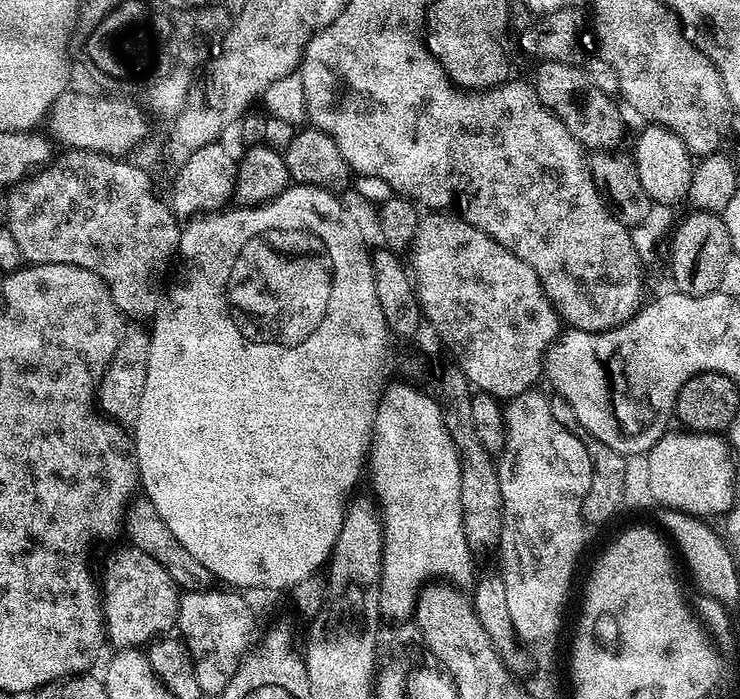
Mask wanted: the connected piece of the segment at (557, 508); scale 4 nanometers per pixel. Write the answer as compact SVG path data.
M540 390L524 392L507 401L504 424L508 434L503 452L498 456L498 478L502 486L504 521L498 551L498 569L506 584L507 607L513 633L519 636L544 636L552 628L562 628L564 603L572 588L576 559L584 548L586 525L582 515L584 499L592 481L592 463L586 446L550 410L550 399Z

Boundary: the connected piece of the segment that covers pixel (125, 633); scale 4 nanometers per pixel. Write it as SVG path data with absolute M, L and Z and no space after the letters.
M131 546L116 548L104 560L104 573L98 576L98 597L104 615L104 631L107 643L113 644L116 650L140 650L173 631L177 608L180 605L181 593L176 583L150 558L150 554L142 554L142 550Z

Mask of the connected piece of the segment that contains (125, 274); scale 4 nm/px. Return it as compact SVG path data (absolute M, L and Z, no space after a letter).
M79 150L65 154L56 166L49 165L43 172L23 181L24 196L7 197L6 231L15 251L17 248L28 264L82 266L106 282L118 310L125 317L155 316L165 287L168 263L174 260L180 246L181 225L176 213L153 196L151 178L138 165L127 164L127 159Z

